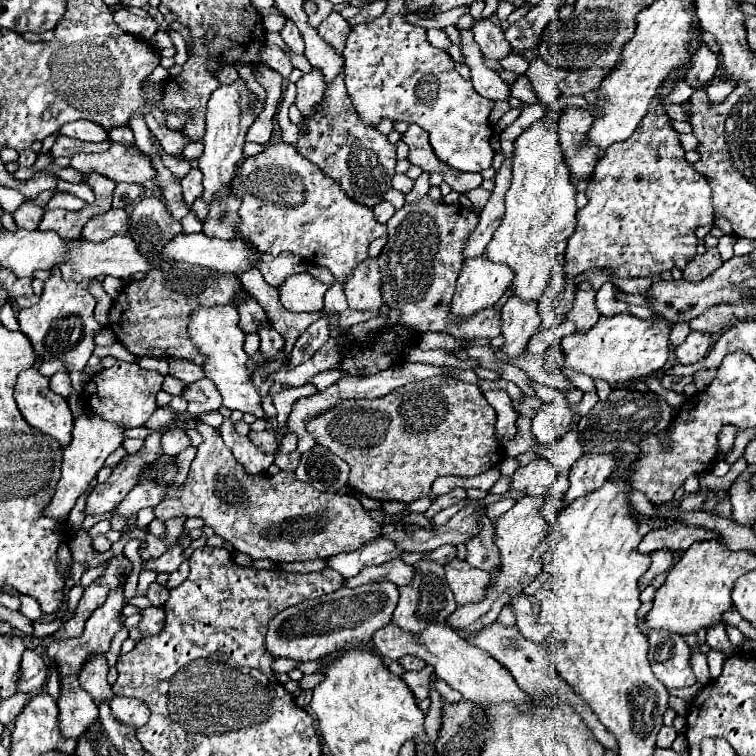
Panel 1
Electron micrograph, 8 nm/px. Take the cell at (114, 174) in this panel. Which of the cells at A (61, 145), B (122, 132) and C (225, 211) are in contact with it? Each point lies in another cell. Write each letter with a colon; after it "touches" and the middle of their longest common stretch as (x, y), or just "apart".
A: touches (93, 152)
B: touches (122, 143)
C: apart

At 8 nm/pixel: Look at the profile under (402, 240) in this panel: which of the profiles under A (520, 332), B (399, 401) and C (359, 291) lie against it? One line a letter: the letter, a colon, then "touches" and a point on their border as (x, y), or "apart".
A: touches (500, 321)
B: apart
C: touches (380, 280)

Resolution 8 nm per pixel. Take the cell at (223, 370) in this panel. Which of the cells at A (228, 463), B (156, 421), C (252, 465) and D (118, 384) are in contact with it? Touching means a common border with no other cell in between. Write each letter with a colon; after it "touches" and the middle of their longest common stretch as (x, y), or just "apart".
A: apart
B: apart
C: touches (227, 407)
D: apart

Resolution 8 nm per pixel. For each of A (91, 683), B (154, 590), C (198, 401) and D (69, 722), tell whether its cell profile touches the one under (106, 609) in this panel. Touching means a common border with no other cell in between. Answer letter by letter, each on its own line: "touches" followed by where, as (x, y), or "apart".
A: touches (87, 661)
B: apart
C: apart
D: touches (68, 675)

